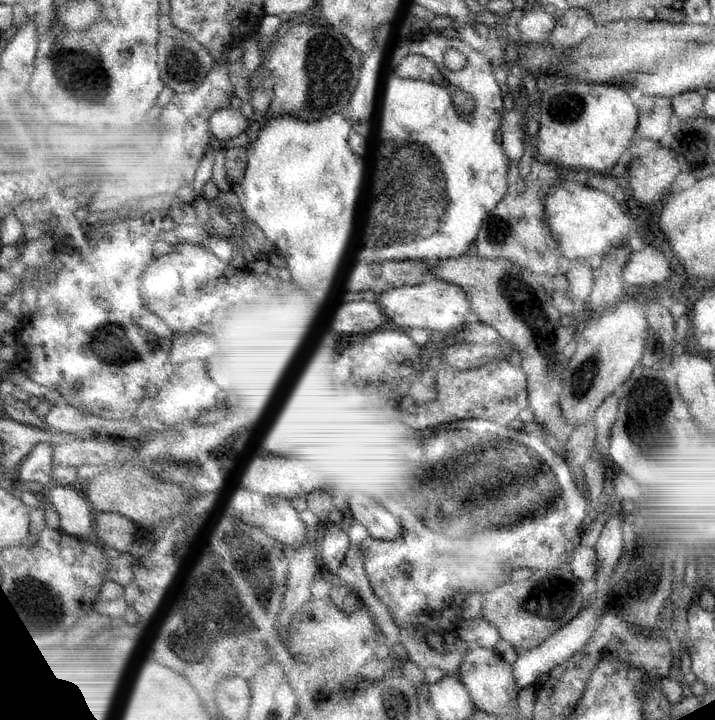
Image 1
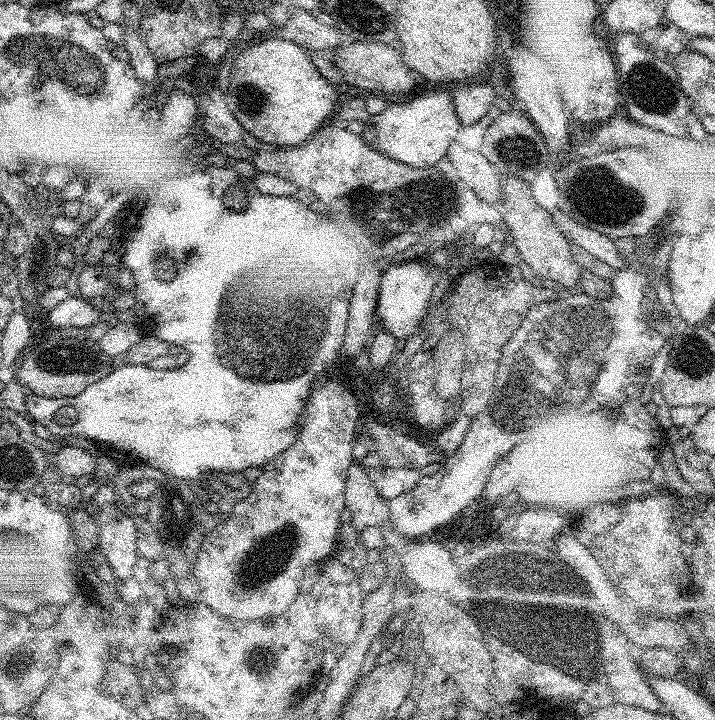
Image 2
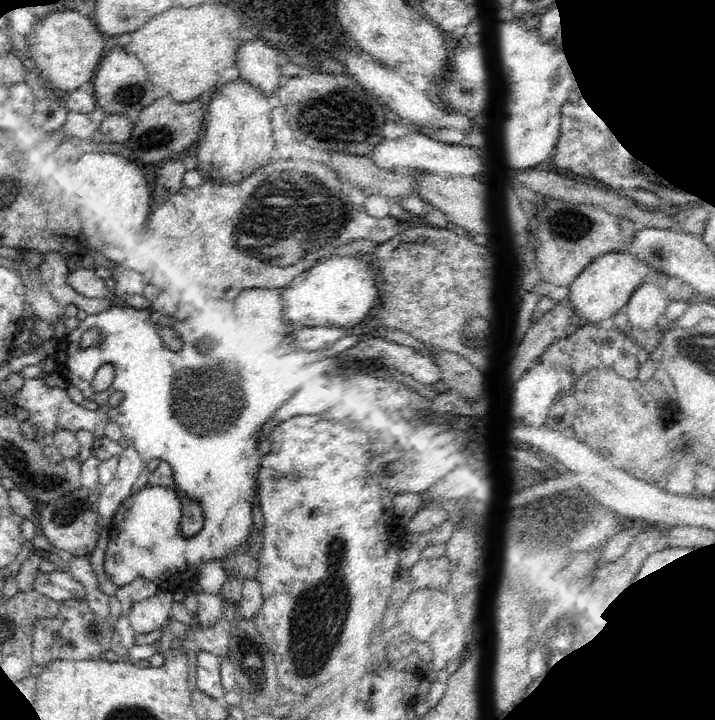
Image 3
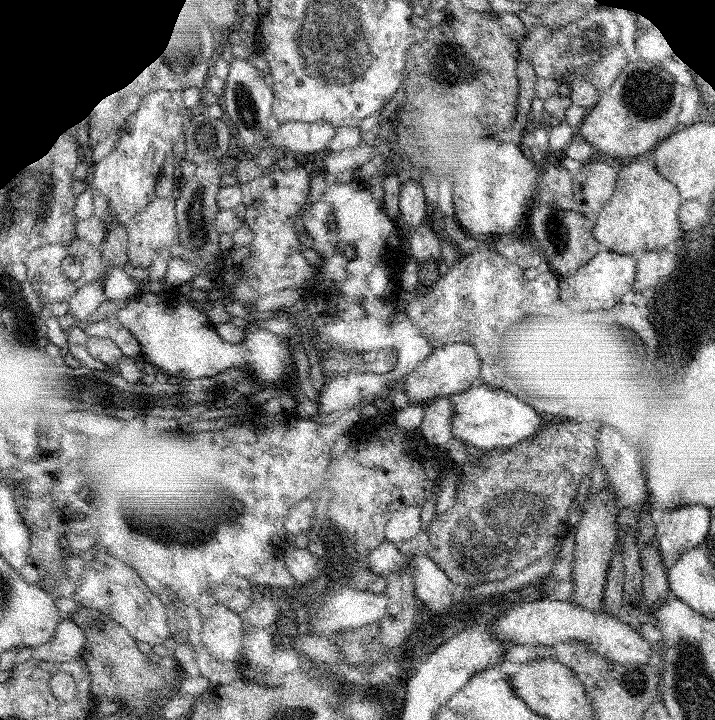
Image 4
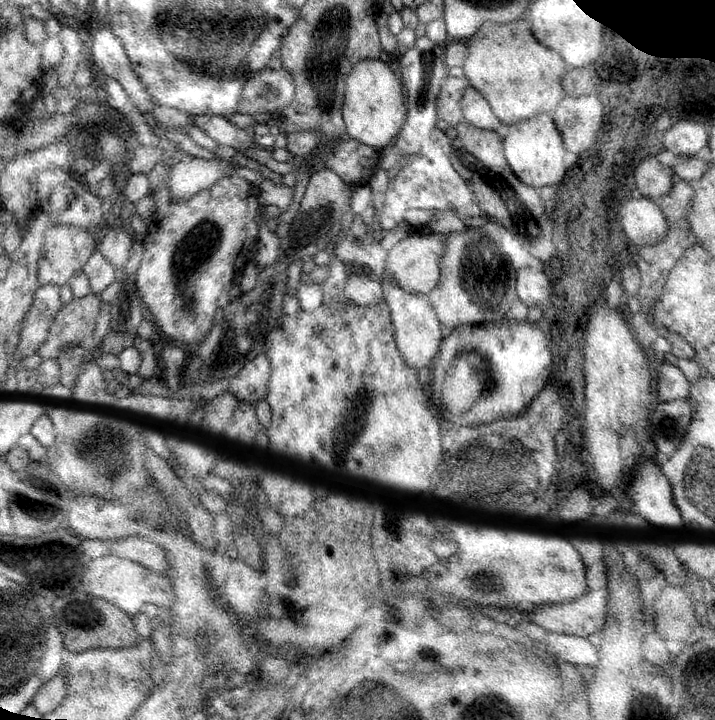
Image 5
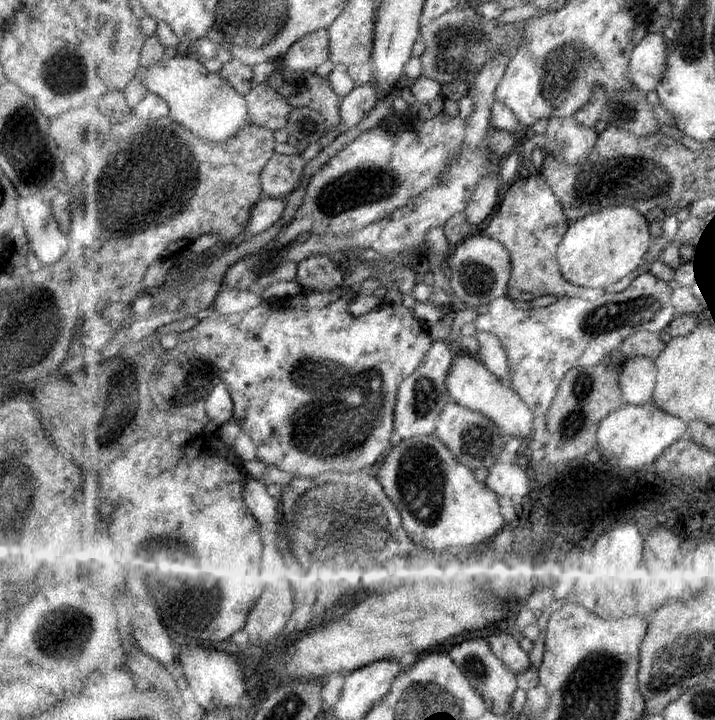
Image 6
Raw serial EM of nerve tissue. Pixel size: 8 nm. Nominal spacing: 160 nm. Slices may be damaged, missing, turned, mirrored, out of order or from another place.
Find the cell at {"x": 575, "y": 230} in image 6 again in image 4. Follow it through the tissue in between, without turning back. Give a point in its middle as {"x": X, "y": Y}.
{"x": 497, "y": 185}

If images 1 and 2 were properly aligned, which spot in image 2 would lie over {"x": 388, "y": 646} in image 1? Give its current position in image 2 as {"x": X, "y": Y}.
{"x": 670, "y": 497}

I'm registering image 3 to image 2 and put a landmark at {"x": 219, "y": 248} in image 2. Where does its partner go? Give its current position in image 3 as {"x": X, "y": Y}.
{"x": 137, "y": 355}

